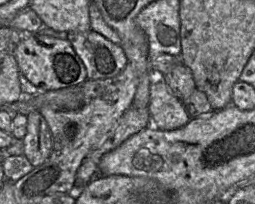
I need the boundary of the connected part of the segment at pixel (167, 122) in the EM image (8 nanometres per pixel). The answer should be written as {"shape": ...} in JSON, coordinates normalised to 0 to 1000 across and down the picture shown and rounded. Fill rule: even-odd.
{"shape":[[[643,392],[592,407],[576,534],[588,608],[627,637],[702,632],[749,583],[718,500],[671,451]]]}

